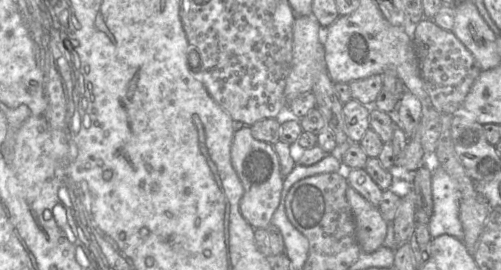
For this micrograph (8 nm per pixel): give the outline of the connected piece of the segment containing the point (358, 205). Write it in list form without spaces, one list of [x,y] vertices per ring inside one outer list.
[[[350,185],[346,198],[351,207],[356,238],[362,253],[372,253],[382,246],[387,234],[388,222],[382,217],[380,210],[355,191]]]

